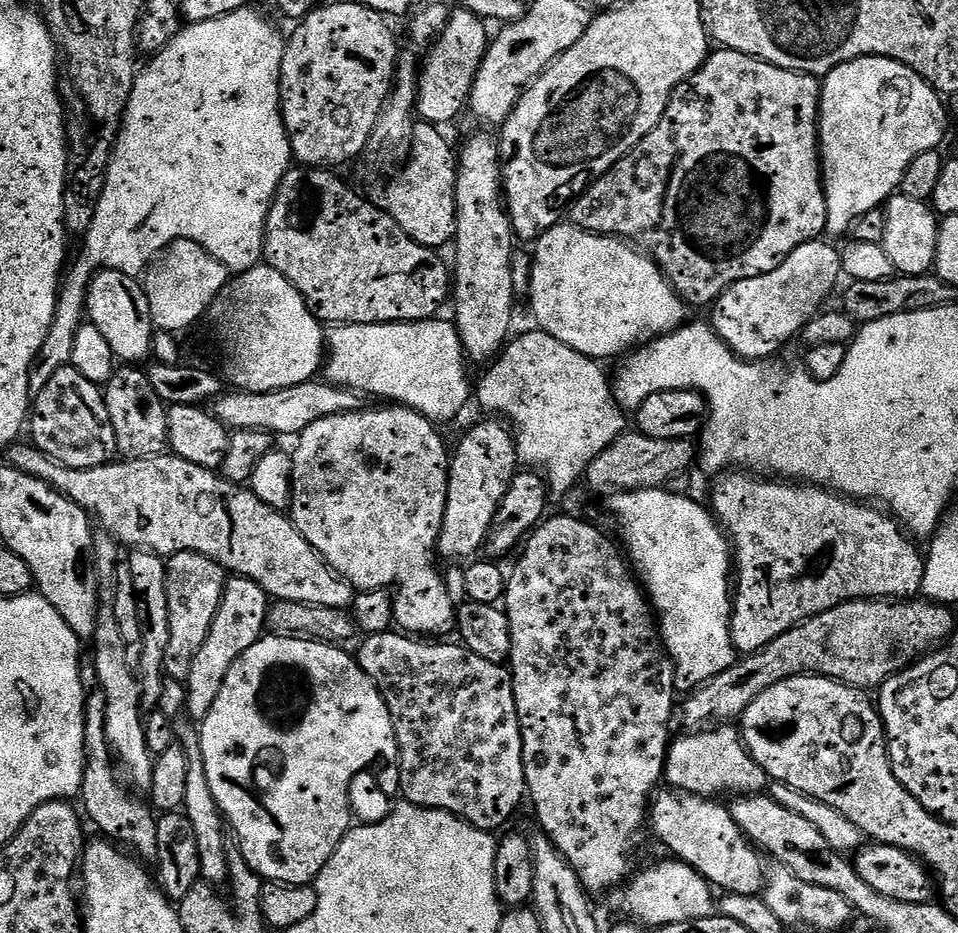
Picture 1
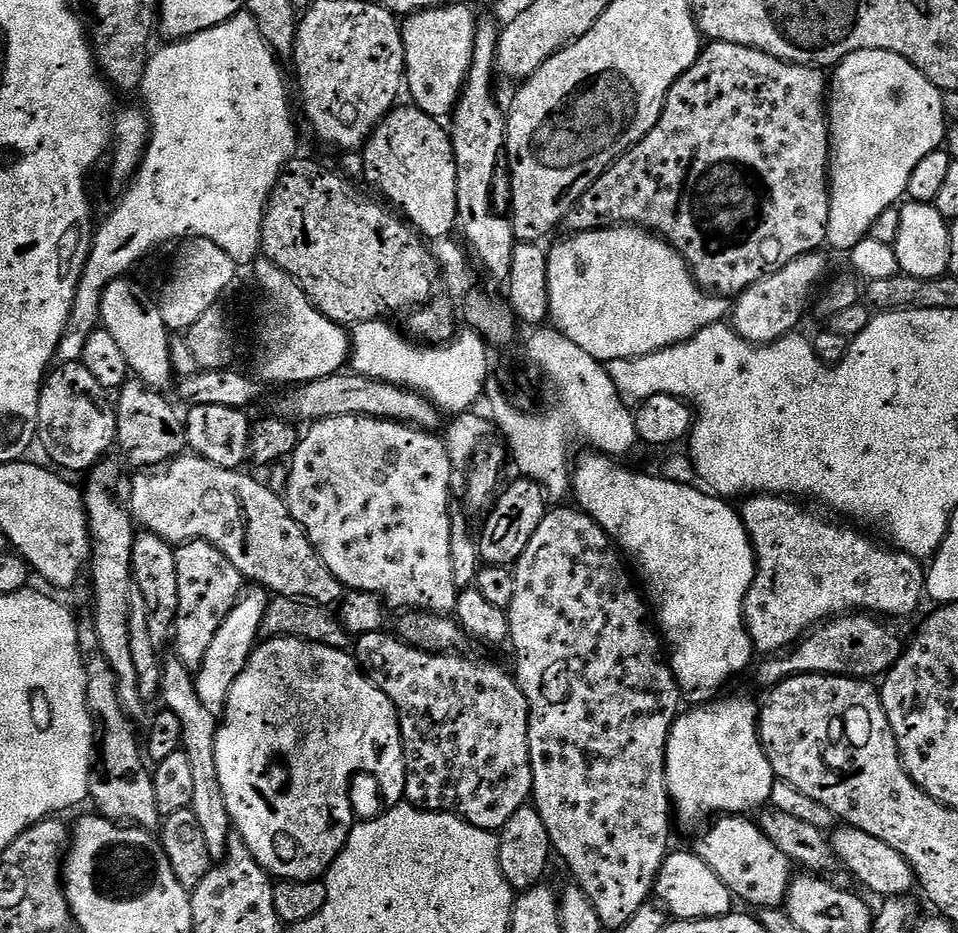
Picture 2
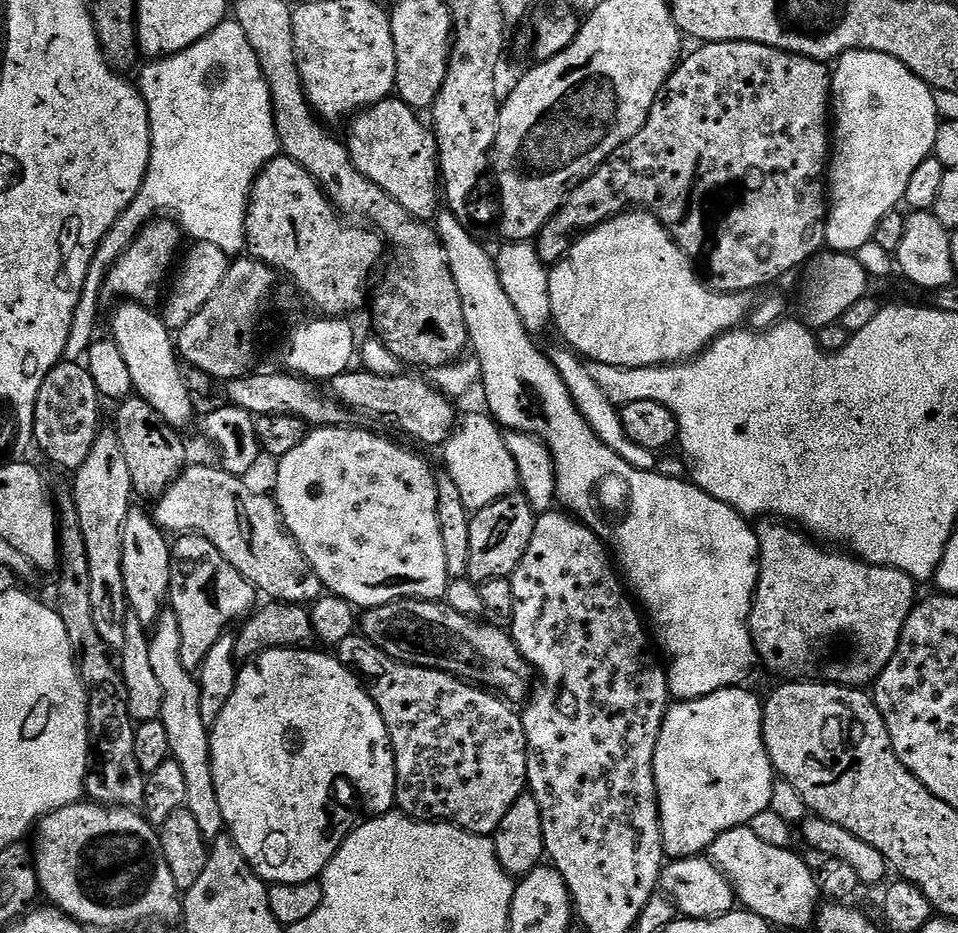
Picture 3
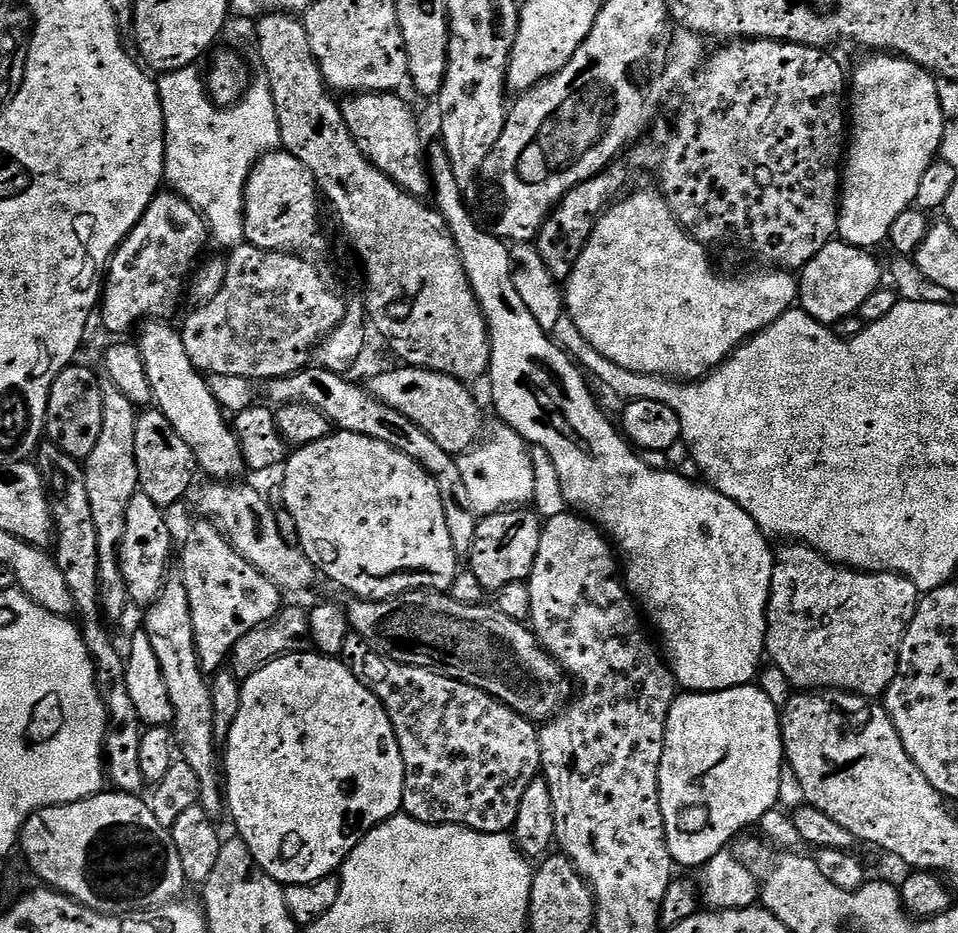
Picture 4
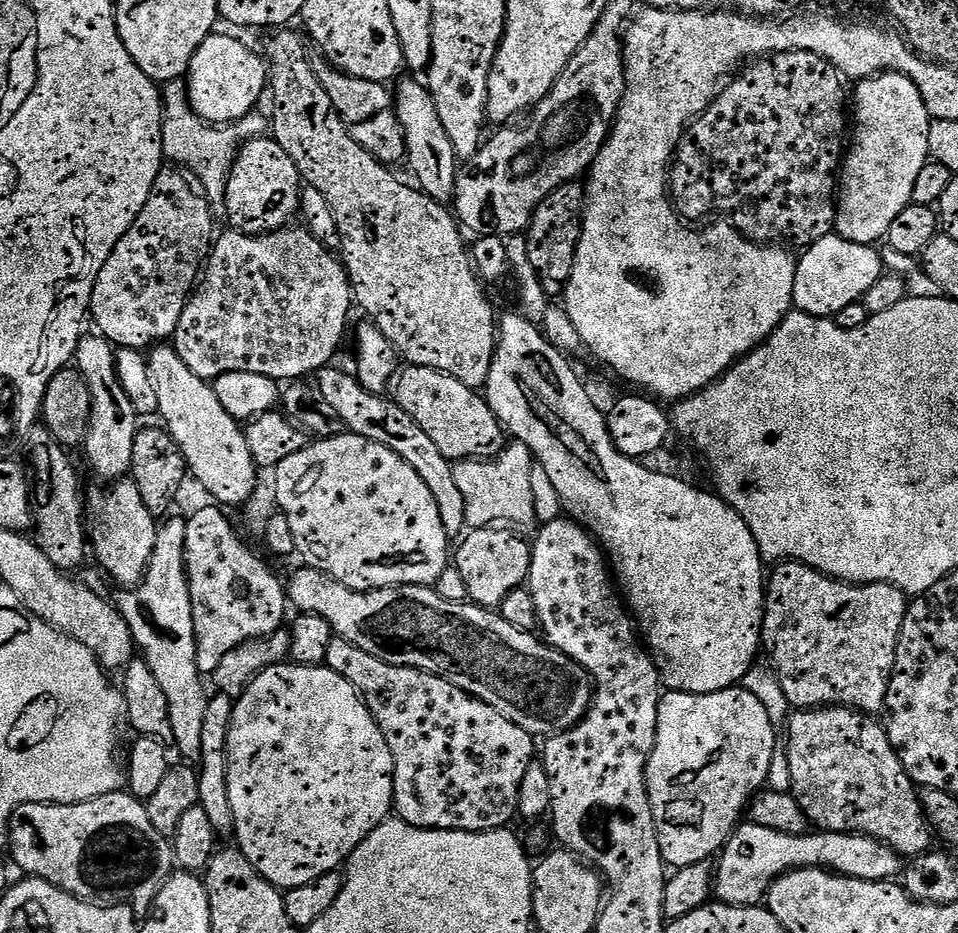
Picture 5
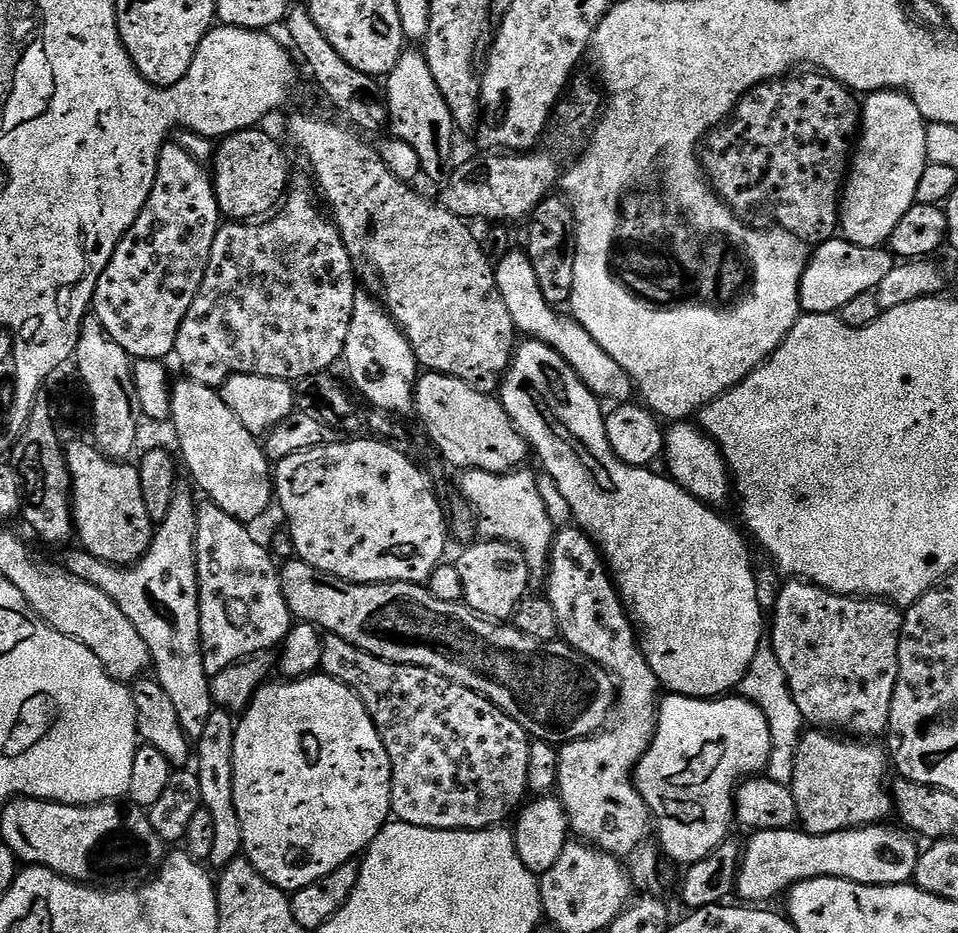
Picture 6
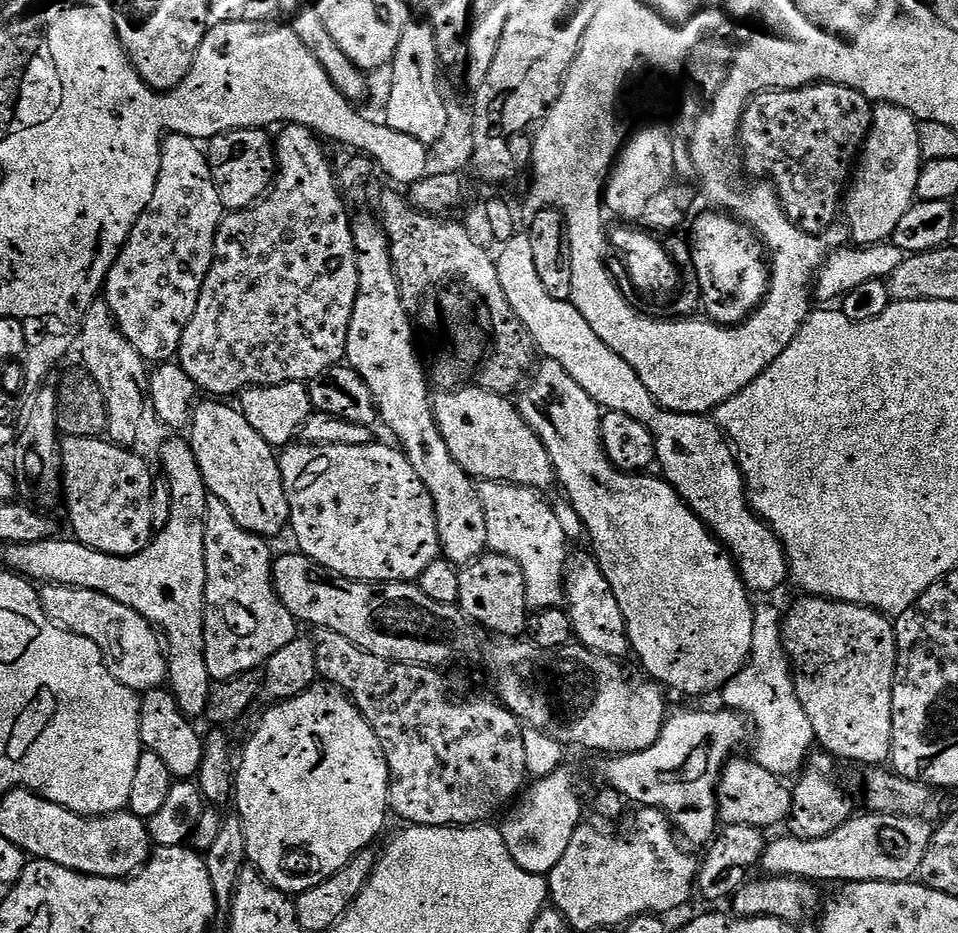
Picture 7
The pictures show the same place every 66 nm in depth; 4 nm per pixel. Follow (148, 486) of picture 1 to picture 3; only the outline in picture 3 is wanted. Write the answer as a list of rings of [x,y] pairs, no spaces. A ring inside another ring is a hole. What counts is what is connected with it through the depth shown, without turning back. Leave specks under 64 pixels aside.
[[[194,464],[185,467],[184,473],[168,487],[166,495],[155,501],[154,519],[165,533],[205,536],[210,542],[214,542],[214,546],[218,546],[218,550],[232,566],[238,569],[251,584],[255,584],[263,595],[265,592],[273,601],[311,606],[325,595],[326,589],[323,582],[304,557],[303,550],[297,546],[296,539],[284,527],[275,499],[271,495],[263,496],[262,493],[255,492],[250,485],[244,484],[248,482],[239,476],[225,472],[219,466],[207,468],[204,464]]]

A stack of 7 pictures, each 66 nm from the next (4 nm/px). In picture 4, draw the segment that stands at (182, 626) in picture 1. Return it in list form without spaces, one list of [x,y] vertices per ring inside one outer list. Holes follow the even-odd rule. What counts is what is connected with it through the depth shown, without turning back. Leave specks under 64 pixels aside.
[[[199,522],[188,532],[184,540],[184,549],[179,549],[180,572],[178,578],[184,583],[184,589],[190,602],[192,633],[196,639],[196,657],[200,671],[215,674],[225,667],[238,638],[246,638],[250,630],[270,623],[282,607],[282,593],[270,582],[234,546],[224,539],[214,525]]]

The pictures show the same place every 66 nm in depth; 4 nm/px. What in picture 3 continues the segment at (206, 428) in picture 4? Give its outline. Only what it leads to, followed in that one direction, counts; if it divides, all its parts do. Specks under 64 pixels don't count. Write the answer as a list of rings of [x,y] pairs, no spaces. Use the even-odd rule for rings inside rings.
[[[124,302],[120,306],[112,318],[110,336],[116,341],[118,350],[122,350],[122,356],[131,368],[135,391],[150,402],[175,428],[187,429],[187,424],[192,420],[194,393],[187,386],[185,369],[182,367],[173,333],[164,325],[163,319],[157,313],[155,316],[151,312],[151,307],[133,302]]]

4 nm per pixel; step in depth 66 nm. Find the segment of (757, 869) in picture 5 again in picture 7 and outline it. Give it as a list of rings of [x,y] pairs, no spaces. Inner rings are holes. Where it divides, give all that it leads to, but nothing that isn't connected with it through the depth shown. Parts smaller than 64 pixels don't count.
[[[860,814],[853,815],[851,820],[847,820],[842,826],[838,826],[838,830],[834,830],[834,834],[826,834],[826,838],[821,840],[800,840],[797,836],[784,834],[781,840],[769,839],[764,846],[764,853],[759,862],[761,869],[770,876],[797,876],[799,880],[810,880],[813,882],[821,882],[820,880],[840,880],[839,882],[855,882],[861,884],[867,880],[894,880],[897,882],[908,882],[919,873],[920,863],[928,849],[928,843],[932,840],[934,831],[933,825],[927,824],[927,819],[919,816],[881,816],[879,814]]]

